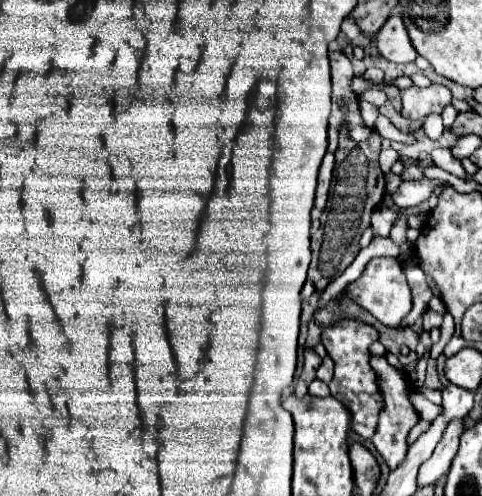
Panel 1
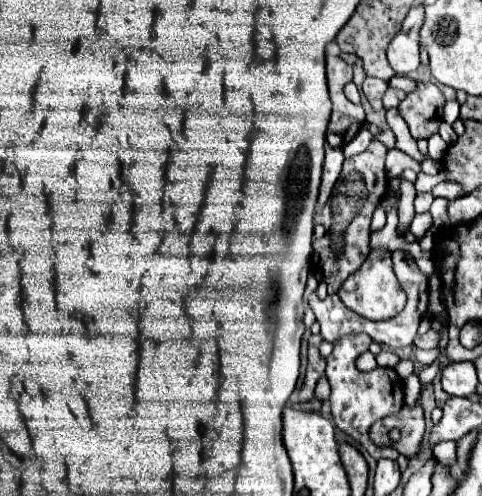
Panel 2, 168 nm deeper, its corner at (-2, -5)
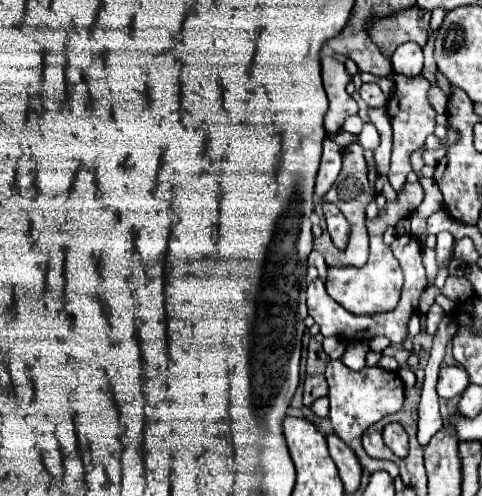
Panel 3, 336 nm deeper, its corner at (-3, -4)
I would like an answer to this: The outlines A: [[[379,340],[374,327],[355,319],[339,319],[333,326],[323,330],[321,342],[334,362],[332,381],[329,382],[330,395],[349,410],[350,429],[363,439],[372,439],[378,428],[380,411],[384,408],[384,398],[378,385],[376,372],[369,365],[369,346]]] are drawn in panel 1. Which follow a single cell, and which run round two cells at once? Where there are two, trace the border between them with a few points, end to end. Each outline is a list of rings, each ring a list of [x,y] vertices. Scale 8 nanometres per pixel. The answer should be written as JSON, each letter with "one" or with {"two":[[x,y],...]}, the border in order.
{"A":"one"}

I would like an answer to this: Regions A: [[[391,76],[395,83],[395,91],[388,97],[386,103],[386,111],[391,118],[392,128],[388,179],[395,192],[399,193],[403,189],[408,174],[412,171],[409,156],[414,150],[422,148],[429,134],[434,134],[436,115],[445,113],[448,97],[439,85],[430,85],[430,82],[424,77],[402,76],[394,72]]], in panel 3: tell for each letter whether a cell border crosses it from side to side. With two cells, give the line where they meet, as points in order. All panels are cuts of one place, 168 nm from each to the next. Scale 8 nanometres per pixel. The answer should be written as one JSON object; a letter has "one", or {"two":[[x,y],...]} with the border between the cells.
{"A":{"two":[[430,85],[427,90],[427,99],[436,114]]}}

